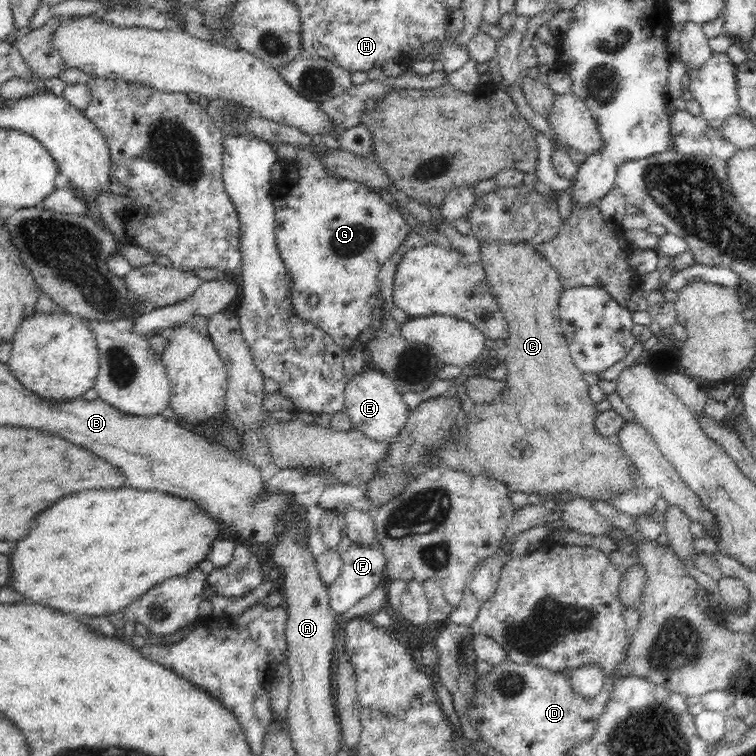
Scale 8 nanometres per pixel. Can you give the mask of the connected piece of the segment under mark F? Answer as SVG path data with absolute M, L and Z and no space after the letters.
M378 543L372 546L362 546L361 544L351 544L344 553L341 554L342 570L340 576L327 585L329 594L329 606L333 614L344 614L348 612L356 602L368 596L375 588L385 582L386 572L384 570L387 560L383 554L383 549Z

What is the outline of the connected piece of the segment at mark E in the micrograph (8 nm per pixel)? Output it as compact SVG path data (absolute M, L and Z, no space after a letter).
M366 367L365 370L350 379L344 391L345 412L353 428L361 430L368 438L378 442L394 441L408 420L408 405L403 401L402 394L394 382L376 368Z

